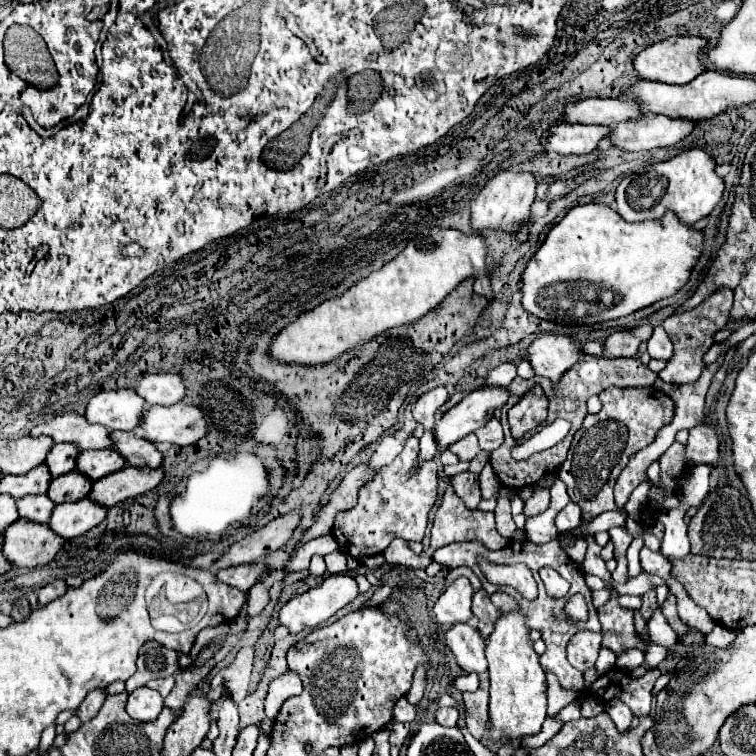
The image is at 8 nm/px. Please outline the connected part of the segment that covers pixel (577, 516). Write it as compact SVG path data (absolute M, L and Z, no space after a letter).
M570 501L570 503L558 513L558 517L556 517L556 527L558 527L558 531L574 529L574 527L578 527L580 523L582 523L582 509L580 509L574 501Z

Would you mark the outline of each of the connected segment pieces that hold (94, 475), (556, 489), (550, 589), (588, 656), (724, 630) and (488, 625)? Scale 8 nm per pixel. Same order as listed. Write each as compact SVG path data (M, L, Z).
M112 449L100 451L82 451L76 459L76 471L88 477L90 481L102 479L124 467L124 459L116 455Z
M560 479L552 485L552 489L550 489L550 497L552 497L552 501L554 501L554 503L558 503L558 505L566 505L566 503L568 503L566 485L564 485Z
M542 567L542 569L540 569L540 579L542 579L544 585L546 585L546 593L548 593L550 597L554 597L554 599L564 597L564 595L568 593L568 589L570 589L568 581L562 579L560 573L554 571L552 567Z
M578 631L568 643L568 661L578 671L584 673L596 663L598 651L600 651L600 633Z
M716 625L714 631L706 635L706 643L714 645L714 647L720 647L720 649L730 647L734 643L734 639L736 639L736 633L728 627L722 627L722 625Z
M484 589L474 593L474 597L472 597L472 613L478 617L478 631L486 639L492 633L494 621L496 621L496 617L500 617L500 613L490 603L490 597L488 597L488 593Z

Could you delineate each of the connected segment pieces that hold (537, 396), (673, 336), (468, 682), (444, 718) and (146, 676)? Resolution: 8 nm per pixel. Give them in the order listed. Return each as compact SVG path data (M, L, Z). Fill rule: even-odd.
M534 385L530 391L526 391L520 401L508 411L508 423L512 437L518 441L524 433L532 431L545 421L548 413L548 399L540 385Z
M718 287L708 299L704 299L698 307L694 307L692 311L686 313L678 313L668 317L662 327L668 333L670 341L674 343L674 355L670 357L670 361L666 363L666 367L658 373L658 377L666 383L672 385L684 385L684 383L694 383L702 371L706 369L704 363L704 355L706 351L714 345L714 335L718 331L722 331L728 323L730 323L730 309L732 309L732 299L734 293L728 287Z
M472 673L470 675L462 675L462 677L456 679L456 687L460 691L476 691L478 685L480 685L480 677L472 675Z
M442 707L436 711L436 721L444 727L454 727L458 723L458 707Z
M146 641L140 647L138 661L136 661L136 673L126 681L126 691L132 693L138 687L144 687L146 681L176 675L180 671L178 665L178 653L174 649L166 649L164 645L156 641Z

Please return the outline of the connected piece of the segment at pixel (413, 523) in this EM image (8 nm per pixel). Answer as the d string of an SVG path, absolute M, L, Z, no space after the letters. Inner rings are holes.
M411 436L393 463L382 467L378 475L360 489L356 507L340 511L336 515L332 535L336 537L344 553L356 559L364 559L382 553L394 537L402 537L406 541L422 541L428 523L428 513L438 493L438 465L436 461L420 463L418 454L419 440ZM414 468L416 473L408 475L408 471Z

